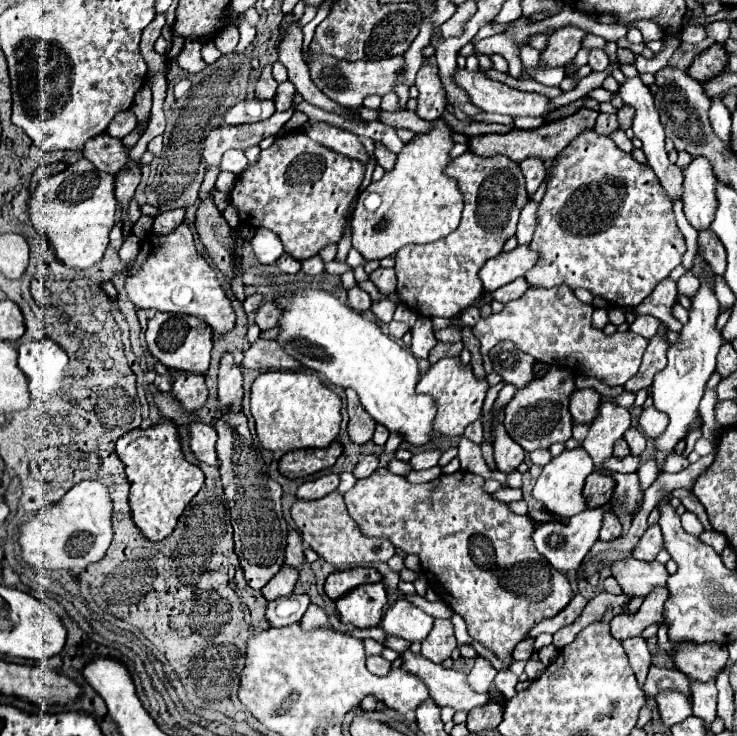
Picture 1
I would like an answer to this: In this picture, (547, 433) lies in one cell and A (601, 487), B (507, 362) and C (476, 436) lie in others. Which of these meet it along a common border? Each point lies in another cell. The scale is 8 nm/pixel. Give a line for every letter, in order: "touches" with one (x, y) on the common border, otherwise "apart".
A: apart
B: touches (527, 385)
C: apart

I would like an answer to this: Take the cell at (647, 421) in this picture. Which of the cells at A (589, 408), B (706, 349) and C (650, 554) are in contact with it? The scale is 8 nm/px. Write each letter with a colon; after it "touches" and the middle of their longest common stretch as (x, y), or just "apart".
A: apart
B: touches (667, 419)
C: apart

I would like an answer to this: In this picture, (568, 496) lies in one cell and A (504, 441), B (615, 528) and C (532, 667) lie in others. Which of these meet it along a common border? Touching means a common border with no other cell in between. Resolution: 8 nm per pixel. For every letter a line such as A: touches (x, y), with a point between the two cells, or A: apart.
A: apart
B: apart
C: apart

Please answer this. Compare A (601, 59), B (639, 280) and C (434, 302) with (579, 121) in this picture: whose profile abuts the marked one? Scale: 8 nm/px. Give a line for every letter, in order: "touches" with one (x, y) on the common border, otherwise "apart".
A: apart
B: touches (569, 143)
C: touches (493, 156)

